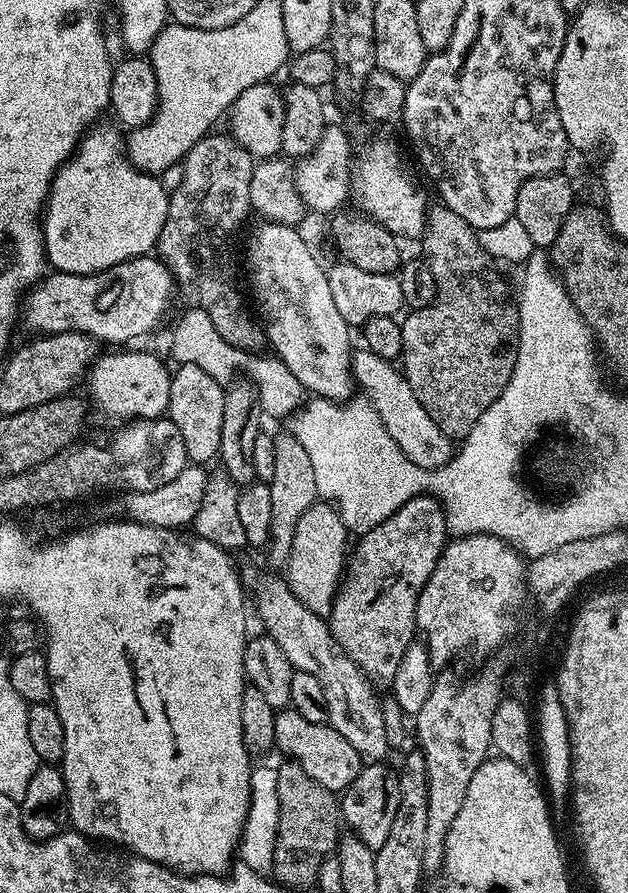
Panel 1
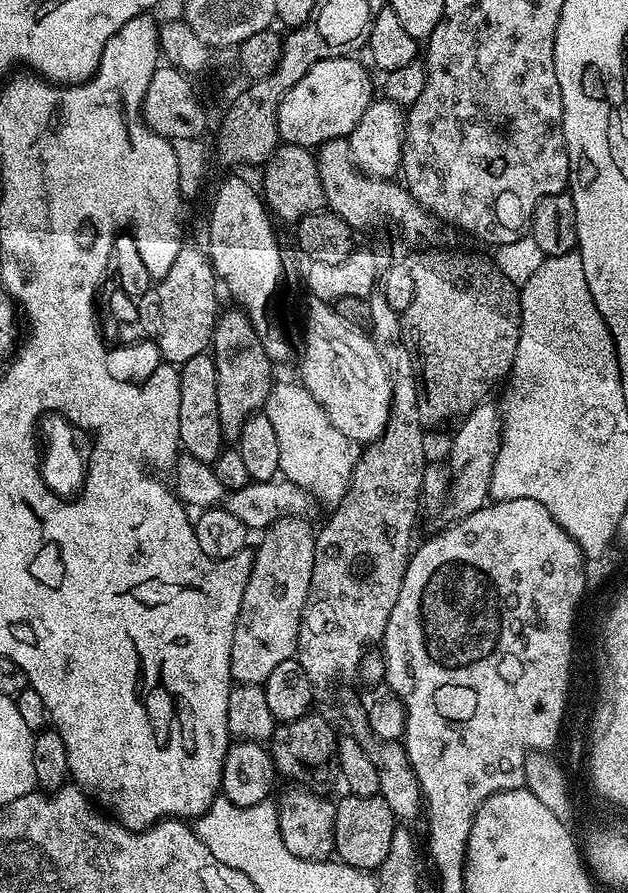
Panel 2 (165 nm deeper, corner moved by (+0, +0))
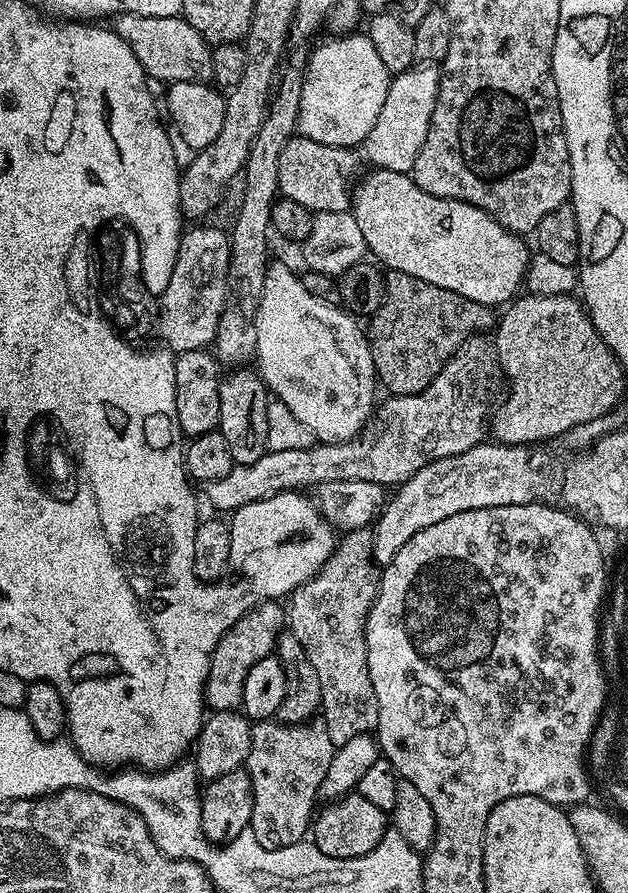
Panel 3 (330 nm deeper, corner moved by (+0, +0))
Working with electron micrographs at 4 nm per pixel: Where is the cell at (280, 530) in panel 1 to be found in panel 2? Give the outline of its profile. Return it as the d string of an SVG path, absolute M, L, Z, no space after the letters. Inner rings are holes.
M289 515L279 517L268 528L264 529L260 537L260 545L255 545L254 555L252 557L252 569L250 570L250 578L246 582L246 590L242 594L242 606L238 610L238 618L234 626L234 638L230 642L230 674L236 684L258 684L263 685L266 678L270 678L271 671L274 666L279 666L281 662L293 659L296 655L296 643L298 642L298 630L300 629L300 619L302 618L302 610L306 606L306 594L310 594L310 574L314 570L314 546L316 545L316 537L314 528L307 524L303 515Z

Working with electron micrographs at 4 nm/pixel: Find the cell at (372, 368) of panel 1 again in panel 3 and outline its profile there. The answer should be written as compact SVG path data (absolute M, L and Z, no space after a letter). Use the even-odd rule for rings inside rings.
M269 263L256 319L258 342L254 364L269 393L286 405L290 414L294 414L294 418L306 426L312 437L325 444L340 444L360 435L377 403L378 381L372 347L368 345L365 329L356 324L359 324L357 317L343 307L309 294L306 286L302 286L300 276L292 273L286 265Z

